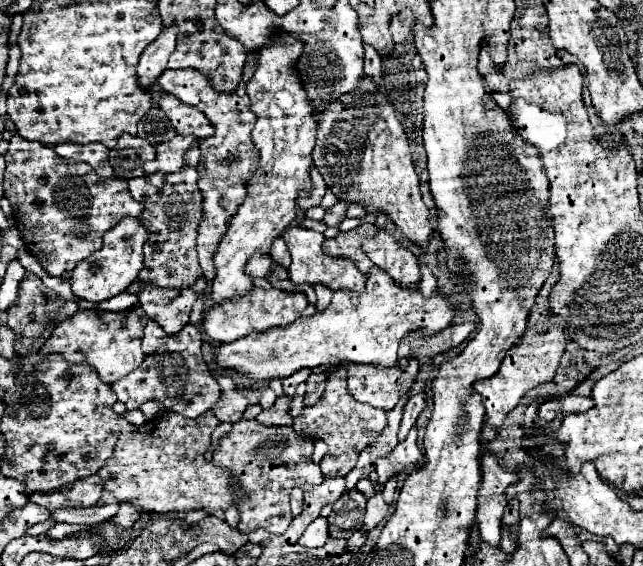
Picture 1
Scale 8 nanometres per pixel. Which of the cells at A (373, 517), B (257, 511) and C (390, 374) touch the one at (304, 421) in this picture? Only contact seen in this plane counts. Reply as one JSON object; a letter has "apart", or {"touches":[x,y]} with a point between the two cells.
{"A":"apart","B":{"touches":[301,435]},"C":{"touches":[353,397]}}

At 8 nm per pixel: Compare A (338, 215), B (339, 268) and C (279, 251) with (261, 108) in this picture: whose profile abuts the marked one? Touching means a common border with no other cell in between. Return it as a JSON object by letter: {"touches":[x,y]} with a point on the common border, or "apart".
{"A":"apart","B":{"touches":[286,228]},"C":{"touches":[273,243]}}

